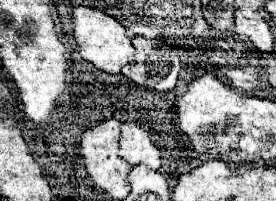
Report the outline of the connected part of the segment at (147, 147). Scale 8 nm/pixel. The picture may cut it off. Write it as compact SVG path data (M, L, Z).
M138 118L126 124L122 126L118 156L130 164L144 162L152 170L162 170L162 150L154 144L154 132L148 132Z

